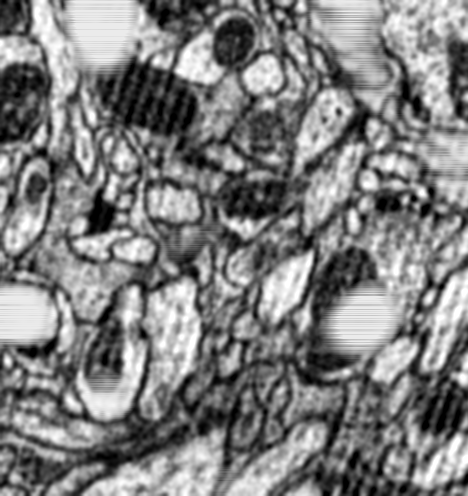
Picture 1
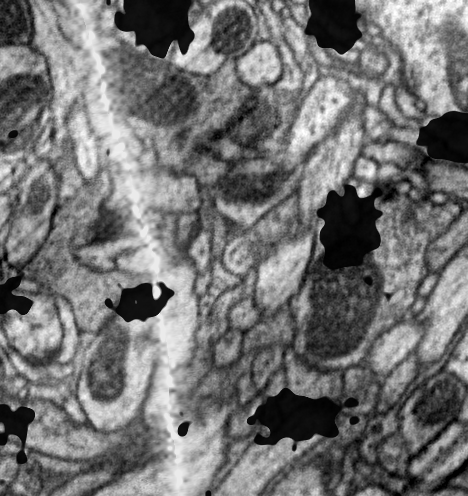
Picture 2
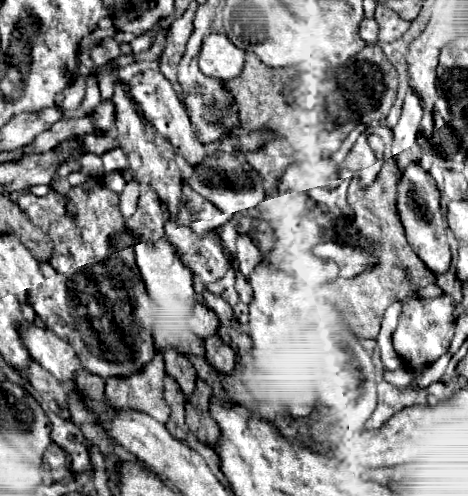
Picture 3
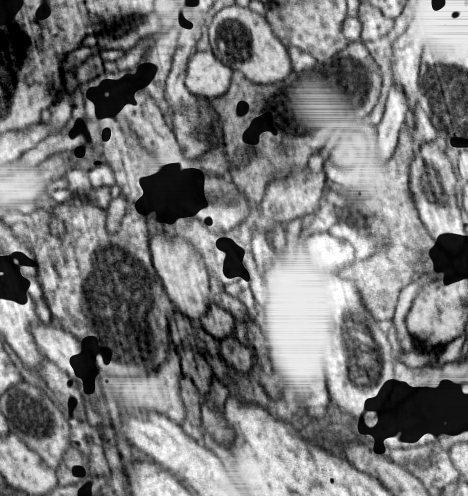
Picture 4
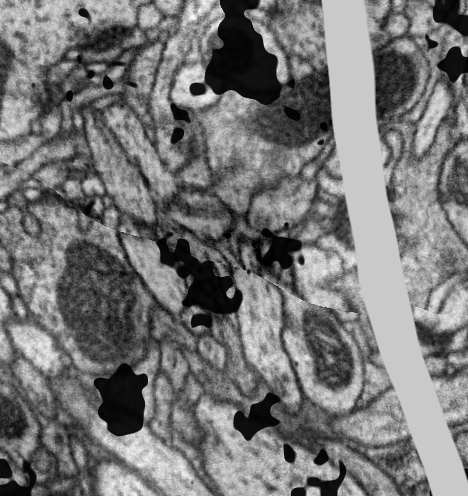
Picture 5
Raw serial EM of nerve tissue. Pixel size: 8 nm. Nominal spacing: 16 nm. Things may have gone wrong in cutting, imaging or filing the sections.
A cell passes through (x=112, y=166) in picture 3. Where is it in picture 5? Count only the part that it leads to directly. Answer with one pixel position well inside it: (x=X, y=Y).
(x=88, y=187)

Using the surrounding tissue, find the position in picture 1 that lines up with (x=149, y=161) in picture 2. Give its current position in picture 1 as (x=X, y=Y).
(x=154, y=171)

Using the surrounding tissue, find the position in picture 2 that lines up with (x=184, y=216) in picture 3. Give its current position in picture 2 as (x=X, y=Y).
(x=295, y=224)

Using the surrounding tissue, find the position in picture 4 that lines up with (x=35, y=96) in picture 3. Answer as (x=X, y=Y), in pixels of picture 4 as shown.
(x=21, y=114)

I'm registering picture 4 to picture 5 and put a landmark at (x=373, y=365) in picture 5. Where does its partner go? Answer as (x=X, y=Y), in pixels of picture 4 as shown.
(x=404, y=365)

